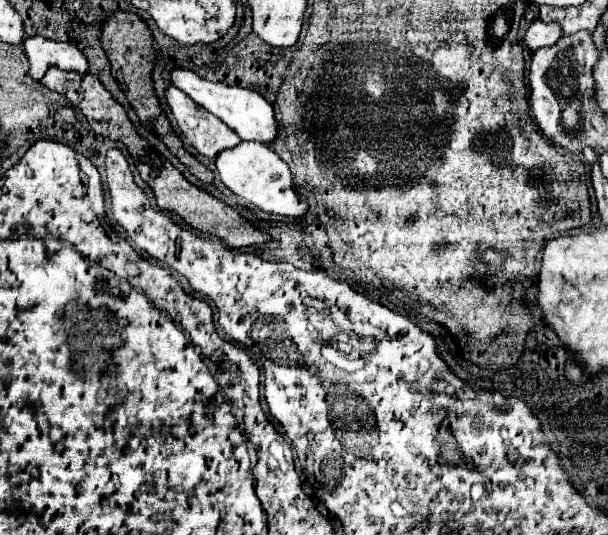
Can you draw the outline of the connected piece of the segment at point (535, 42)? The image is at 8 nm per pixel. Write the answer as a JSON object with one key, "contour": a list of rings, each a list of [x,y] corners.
{"contour":[[[535,20],[525,34],[525,44],[531,50],[539,50],[545,46],[553,46],[561,36],[563,36],[563,30],[559,28],[557,22],[545,24],[541,20]]]}

